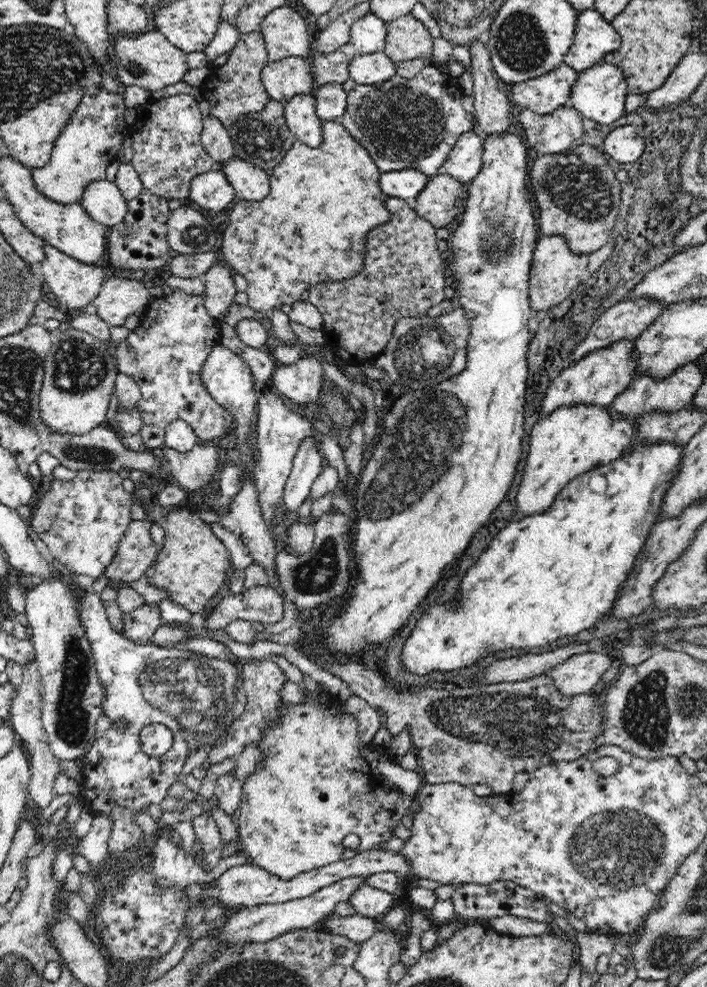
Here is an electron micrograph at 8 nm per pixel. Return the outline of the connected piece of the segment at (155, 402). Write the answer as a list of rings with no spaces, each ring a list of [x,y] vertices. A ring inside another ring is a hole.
[[[172,288],[170,293],[149,303],[139,316],[139,325],[130,330],[124,340],[114,343],[117,369],[120,373],[132,377],[141,390],[141,399],[136,409],[143,420],[140,436],[144,446],[151,447],[153,451],[163,448],[165,428],[176,419],[185,420],[199,438],[206,443],[222,437],[224,432],[230,430],[229,427],[233,420],[232,413],[216,402],[216,399],[206,390],[201,379],[201,368],[205,360],[210,352],[213,352],[214,348],[221,343],[221,324],[222,321],[209,315],[202,296],[188,294],[180,288]]]

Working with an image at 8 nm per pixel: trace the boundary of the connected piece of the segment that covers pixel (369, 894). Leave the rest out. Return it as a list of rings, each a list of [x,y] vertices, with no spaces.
[[[370,885],[361,886],[350,898],[356,913],[378,920],[396,903],[397,895],[386,893]]]

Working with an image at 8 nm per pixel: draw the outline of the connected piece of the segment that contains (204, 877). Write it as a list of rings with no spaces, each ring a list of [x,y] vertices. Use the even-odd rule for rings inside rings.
[[[170,827],[162,828],[159,835],[152,840],[154,885],[162,889],[184,888],[194,882],[212,882],[230,867],[250,862],[244,852],[239,849],[232,856],[221,858],[218,866],[208,872],[196,864],[192,856],[186,856],[184,849],[175,846],[170,841],[170,831]]]

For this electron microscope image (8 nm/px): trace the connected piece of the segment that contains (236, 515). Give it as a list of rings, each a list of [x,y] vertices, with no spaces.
[[[246,483],[241,491],[234,496],[229,508],[229,513],[224,513],[222,516],[211,514],[208,509],[196,509],[196,515],[206,522],[217,522],[230,532],[236,533],[244,541],[246,547],[250,550],[250,555],[256,562],[264,567],[268,568],[270,573],[270,584],[268,586],[273,587],[281,593],[280,584],[276,581],[275,575],[275,559],[276,554],[279,552],[276,544],[274,544],[274,538],[272,537],[272,530],[268,528],[268,525],[264,523],[262,519],[262,511],[260,511],[260,505],[258,505],[258,499],[256,499],[256,489],[252,483]]]

